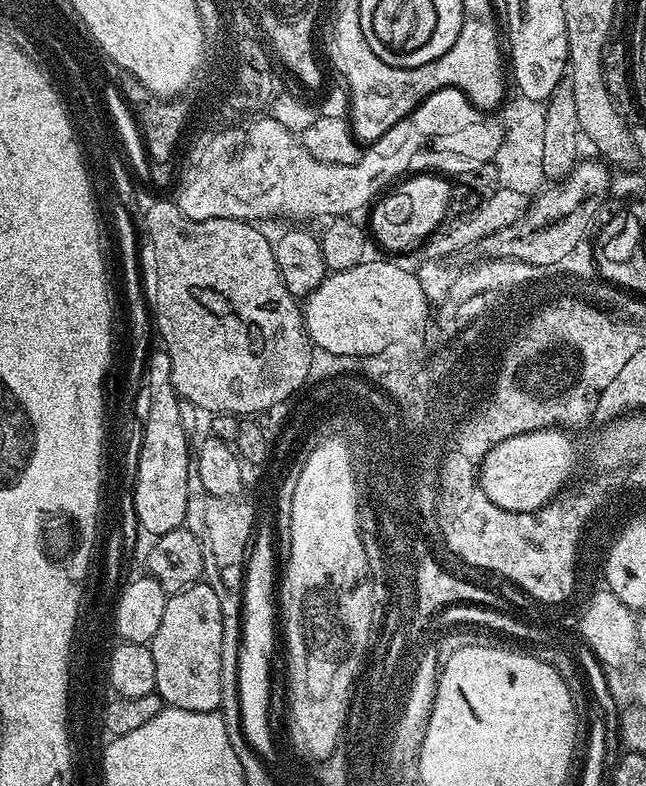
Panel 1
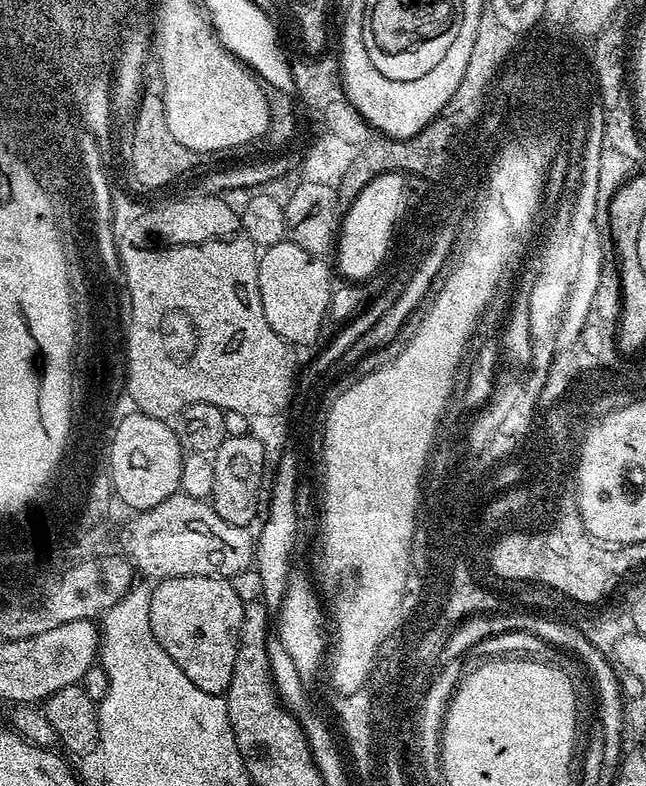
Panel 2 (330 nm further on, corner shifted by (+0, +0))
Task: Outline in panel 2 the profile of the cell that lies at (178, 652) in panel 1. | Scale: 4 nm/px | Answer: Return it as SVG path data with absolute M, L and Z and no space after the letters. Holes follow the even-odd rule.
M179 576L159 581L151 589L150 598L150 630L154 630L154 638L170 658L198 686L198 690L206 690L206 694L224 696L230 686L230 674L234 674L234 658L236 642L244 617L244 606L234 594L231 583L219 576Z

